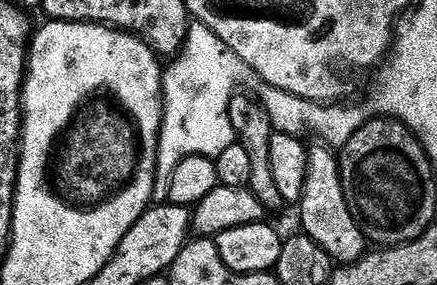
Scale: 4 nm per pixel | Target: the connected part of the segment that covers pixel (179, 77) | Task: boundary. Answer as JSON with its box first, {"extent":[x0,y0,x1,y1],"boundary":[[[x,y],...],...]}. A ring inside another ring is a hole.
{"extent":[156,23,246,179],"boundary":[[[199,23],[189,24],[184,47],[169,65],[162,73],[164,118],[160,120],[160,142],[156,144],[156,171],[164,179],[184,157],[215,159],[226,147],[237,144],[228,108],[246,74],[244,60],[214,31]]]}

